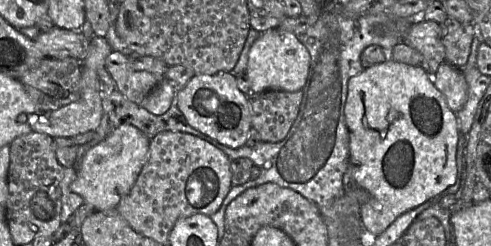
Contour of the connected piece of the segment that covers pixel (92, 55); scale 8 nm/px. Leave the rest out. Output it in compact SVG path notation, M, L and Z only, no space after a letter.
M92 37L89 41L87 56L81 63L81 96L80 98L57 110L31 115L29 125L32 132L44 133L52 138L73 137L88 131L95 131L100 125L103 106L102 95L98 83L98 70L105 68L105 60L113 50L105 37Z

